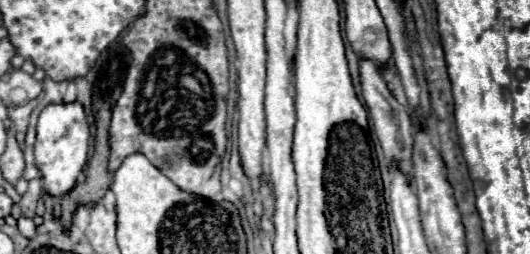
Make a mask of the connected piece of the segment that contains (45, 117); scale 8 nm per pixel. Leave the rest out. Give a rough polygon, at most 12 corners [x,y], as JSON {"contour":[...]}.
{"contour":[[80,103],[48,105],[34,157],[48,195],[74,187],[88,159]]}

